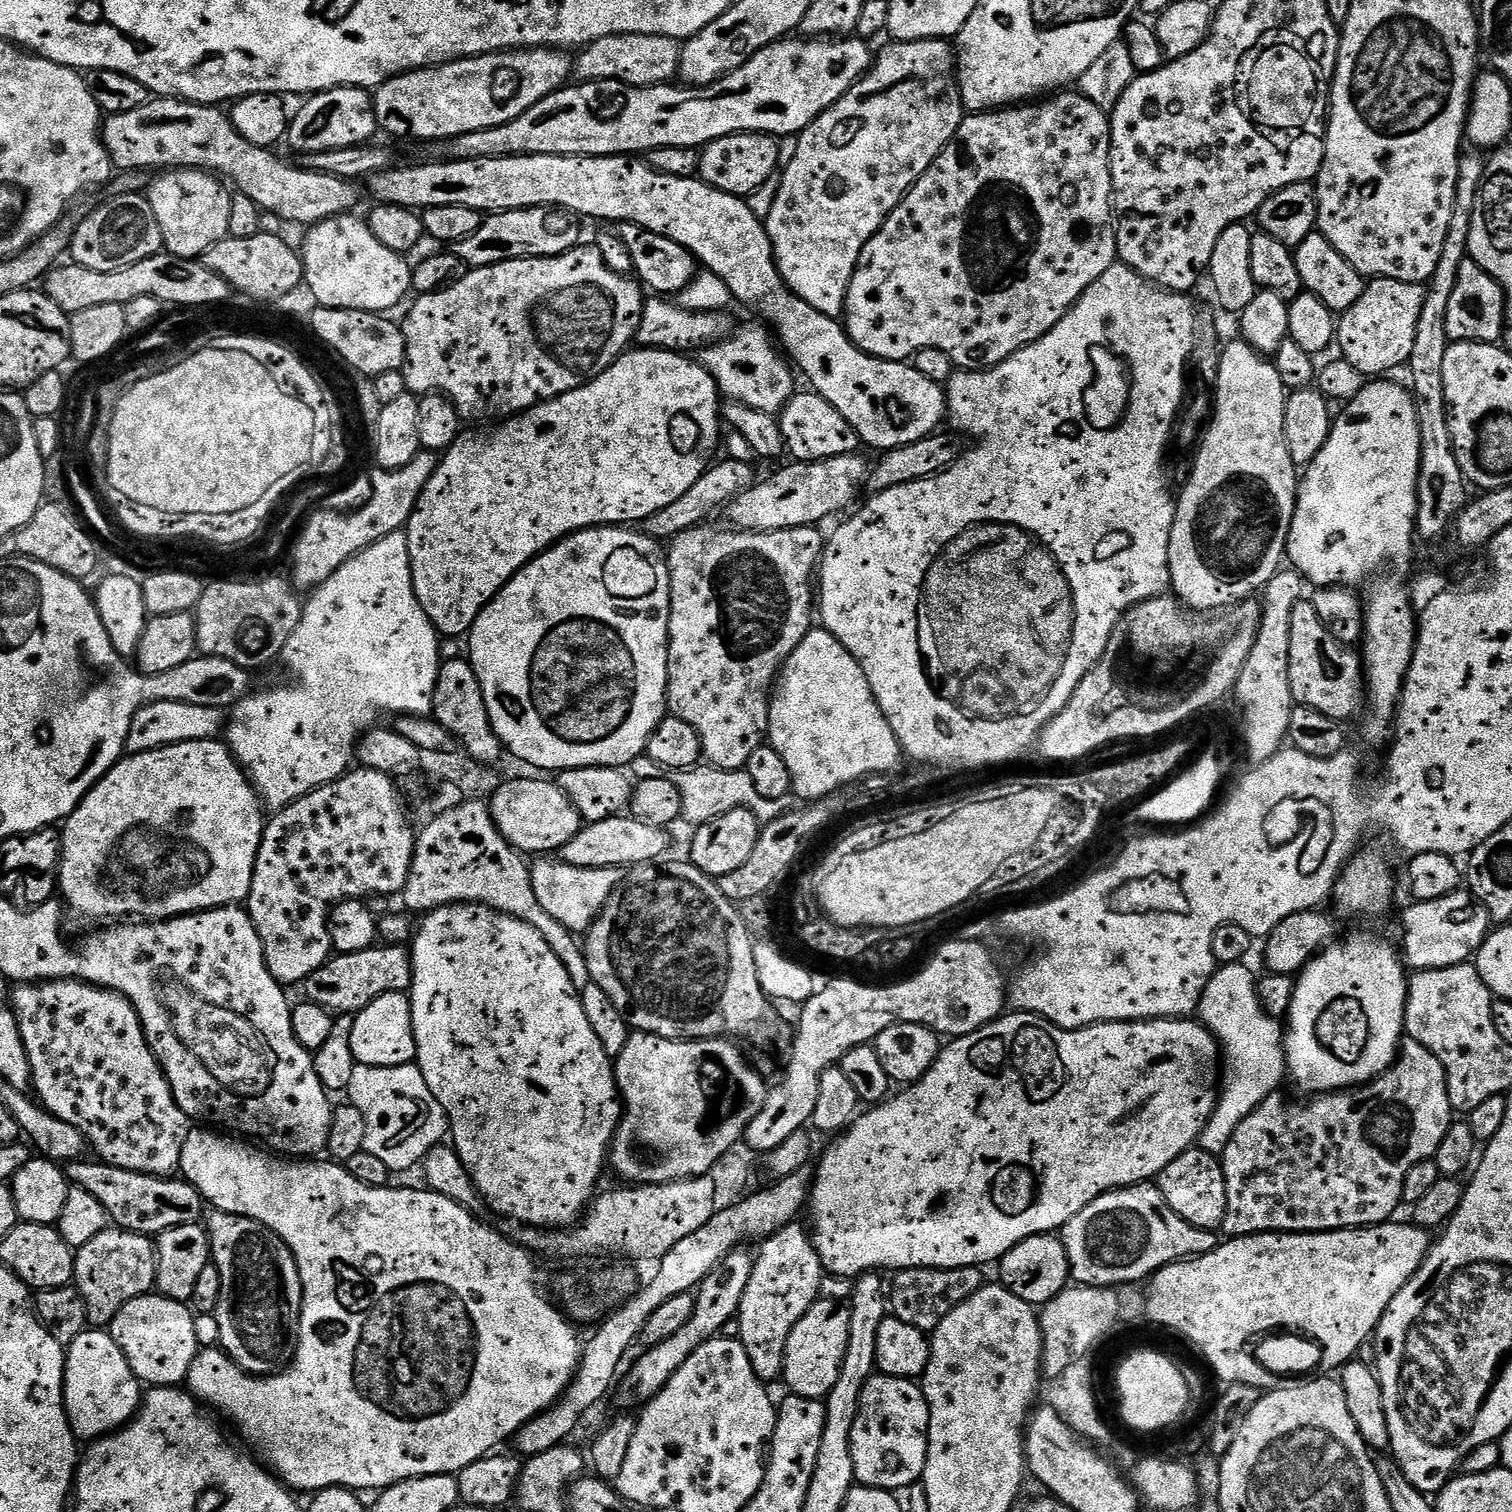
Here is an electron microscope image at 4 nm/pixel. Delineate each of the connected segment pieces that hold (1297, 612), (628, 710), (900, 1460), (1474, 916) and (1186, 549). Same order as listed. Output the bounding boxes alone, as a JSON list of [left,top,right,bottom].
[[1288,598,1366,722],[466,526,670,774],[850,1374,930,1490],[1402,890,1488,969],[1168,338,1298,612]]

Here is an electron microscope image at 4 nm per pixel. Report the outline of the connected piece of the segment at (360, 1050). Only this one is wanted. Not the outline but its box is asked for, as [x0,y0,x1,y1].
[352,992,416,1068]

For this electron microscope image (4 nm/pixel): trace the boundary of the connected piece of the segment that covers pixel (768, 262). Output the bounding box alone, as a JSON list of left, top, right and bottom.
[366,156,946,450]

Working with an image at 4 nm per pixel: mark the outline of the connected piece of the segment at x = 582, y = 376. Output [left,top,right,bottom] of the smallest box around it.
[402,246,646,422]

